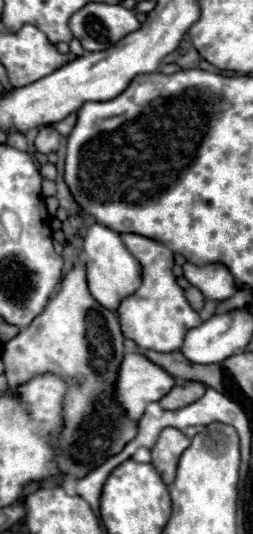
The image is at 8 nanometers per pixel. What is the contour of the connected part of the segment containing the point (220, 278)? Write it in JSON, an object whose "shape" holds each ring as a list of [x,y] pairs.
{"shape":[[[185,264],[185,278],[209,300],[227,300],[235,294],[235,280],[223,264]]]}

